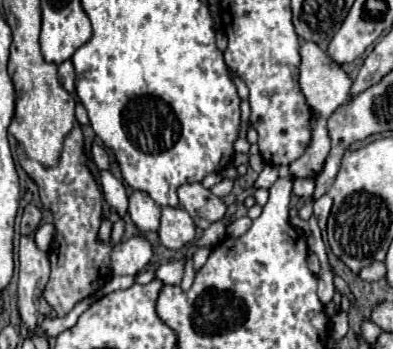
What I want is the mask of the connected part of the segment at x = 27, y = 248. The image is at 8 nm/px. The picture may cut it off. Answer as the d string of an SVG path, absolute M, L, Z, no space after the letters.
M20 237L18 249L20 277L18 277L18 311L26 327L32 331L38 325L38 299L50 275L50 261L40 251L32 237Z

